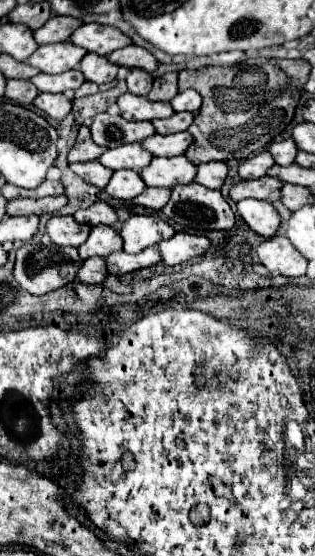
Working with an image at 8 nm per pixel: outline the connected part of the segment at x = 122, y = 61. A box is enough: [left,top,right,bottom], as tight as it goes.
[108,45,160,73]

